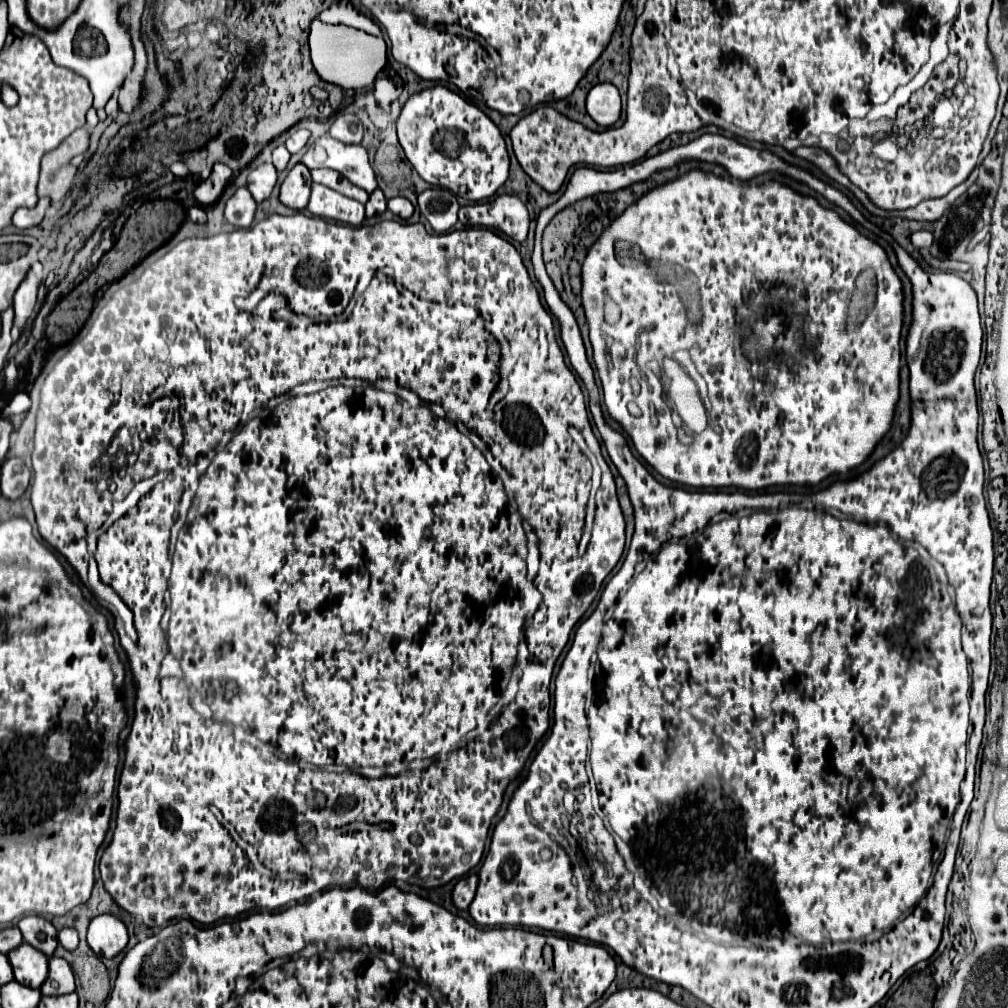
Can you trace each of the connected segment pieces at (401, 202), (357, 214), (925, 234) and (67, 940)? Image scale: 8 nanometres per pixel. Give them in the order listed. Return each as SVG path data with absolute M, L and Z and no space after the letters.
M390 198L388 200L388 210L394 212L396 216L400 216L402 220L408 220L412 214L414 214L414 206L408 198Z
M312 184L312 196L306 208L314 216L338 220L350 226L360 226L364 222L364 204L320 184Z
M920 230L920 232L912 234L912 244L916 248L930 248L932 242L934 242L934 238L932 238L932 232L928 232L928 230Z
M64 928L58 932L58 942L66 948L66 950L76 950L78 946L78 932L72 928Z

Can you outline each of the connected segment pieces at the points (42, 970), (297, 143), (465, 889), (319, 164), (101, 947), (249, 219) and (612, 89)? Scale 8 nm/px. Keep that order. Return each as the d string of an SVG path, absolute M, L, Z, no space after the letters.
M28 944L18 946L8 954L14 968L14 978L30 988L40 988L48 978L48 956Z
M296 130L296 132L286 140L288 152L290 152L290 154L300 152L300 150L308 144L308 138L310 138L310 130Z
M468 874L466 878L458 880L458 884L454 886L454 892L452 892L452 900L454 900L456 908L466 910L470 906L470 902L474 900L476 888L478 888L478 876L476 874Z
M322 136L308 148L302 162L310 170L314 170L314 168L338 170L350 182L364 188L368 194L378 188L378 180L376 180L376 174L370 166L368 152L360 144L356 144L356 146L344 144L344 142L334 140L330 136Z
M112 914L92 918L88 926L88 946L102 958L114 958L128 944L126 926Z
M238 188L234 196L226 202L226 220L236 228L248 228L254 222L256 214L256 202L252 194L248 194L246 188Z
M600 82L588 92L586 110L600 126L614 126L622 114L622 100L618 88L610 82Z

